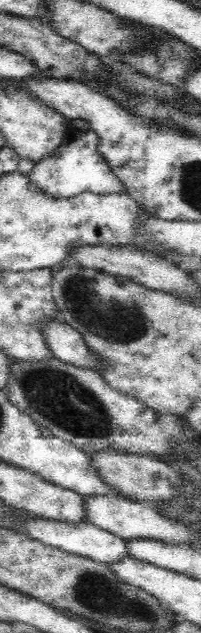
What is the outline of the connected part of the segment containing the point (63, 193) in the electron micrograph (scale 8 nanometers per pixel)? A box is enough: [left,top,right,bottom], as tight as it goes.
[30,125,127,198]

